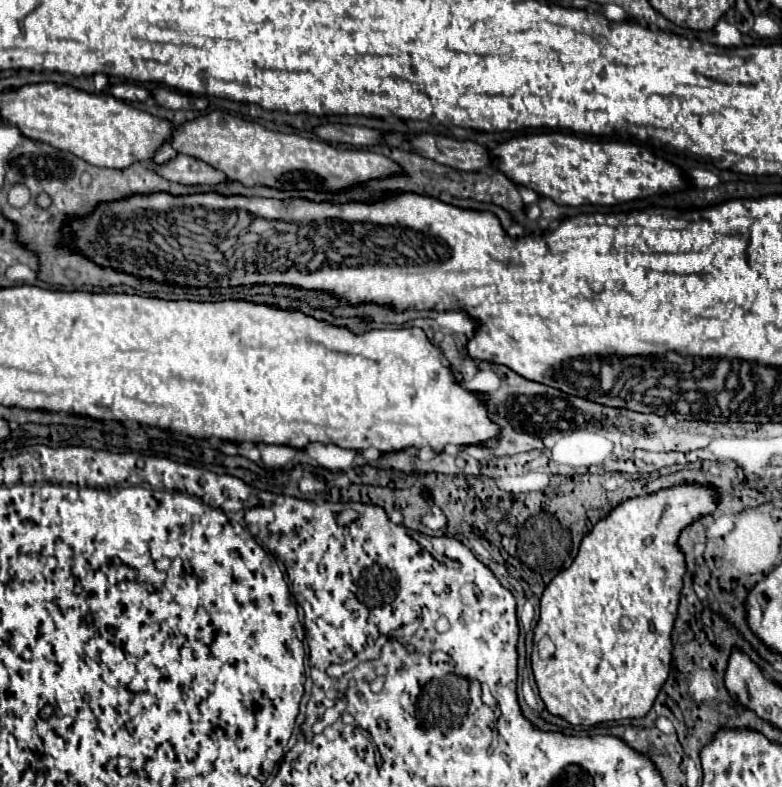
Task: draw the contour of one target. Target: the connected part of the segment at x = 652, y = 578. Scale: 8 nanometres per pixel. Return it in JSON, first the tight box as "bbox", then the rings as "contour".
{"bbox":[531,482,717,726],"contour":[[[685,482],[685,484],[679,484],[679,486],[669,486],[669,488],[661,488],[653,494],[647,494],[647,496],[635,496],[635,498],[629,498],[621,504],[617,504],[603,520],[599,520],[591,532],[587,532],[583,536],[583,542],[579,546],[579,554],[577,558],[573,560],[573,564],[565,570],[561,570],[551,582],[549,586],[545,588],[543,596],[541,596],[541,616],[539,616],[539,622],[535,626],[535,640],[543,638],[543,636],[549,636],[551,642],[555,644],[555,652],[551,658],[543,660],[537,656],[537,652],[533,652],[531,656],[531,666],[533,666],[533,674],[535,674],[535,682],[537,682],[537,688],[539,688],[539,694],[547,706],[547,710],[555,716],[561,716],[565,720],[569,720],[571,724],[583,724],[583,726],[593,726],[593,724],[599,724],[599,722],[607,722],[607,720],[621,720],[621,718],[641,718],[645,716],[663,682],[667,680],[669,676],[669,668],[671,668],[671,650],[673,650],[673,644],[671,644],[671,636],[669,632],[673,630],[673,624],[675,624],[675,616],[677,616],[677,606],[679,606],[679,596],[681,596],[681,588],[683,588],[683,574],[687,570],[685,566],[685,554],[681,552],[677,540],[679,540],[679,534],[681,530],[685,530],[687,526],[691,526],[695,520],[707,516],[707,514],[713,514],[713,510],[717,508],[717,490],[713,484],[695,484],[695,482]]]}

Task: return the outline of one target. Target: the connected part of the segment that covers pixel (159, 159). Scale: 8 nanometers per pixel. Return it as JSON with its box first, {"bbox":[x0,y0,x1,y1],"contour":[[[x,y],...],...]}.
{"bbox":[153,144,177,164],"contour":[[[161,144],[161,148],[157,150],[157,156],[153,156],[153,160],[155,160],[157,164],[163,164],[163,162],[175,158],[175,156],[177,156],[177,152],[173,150],[171,144]]]}

